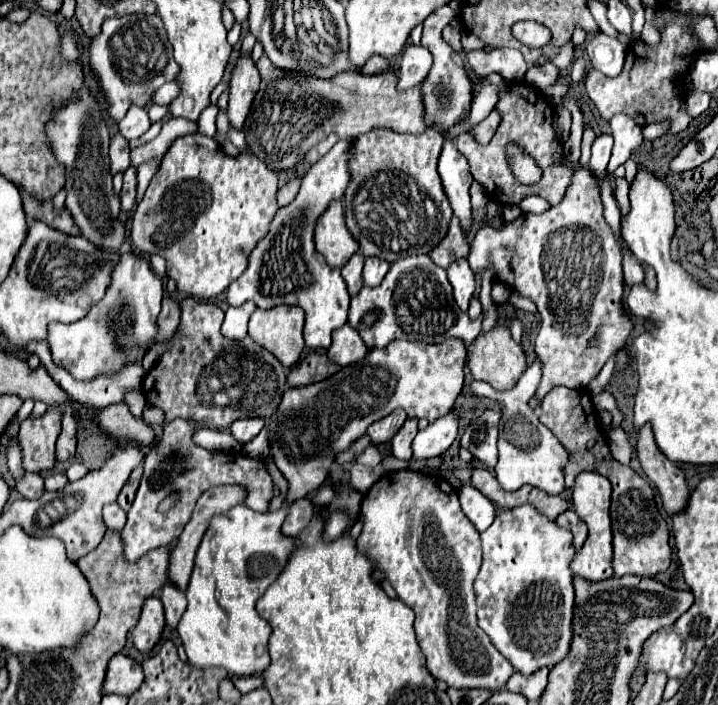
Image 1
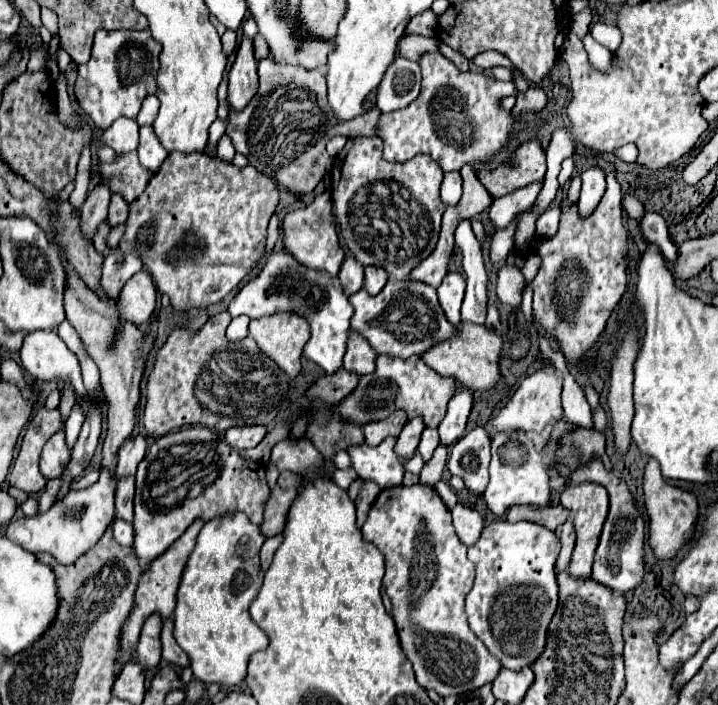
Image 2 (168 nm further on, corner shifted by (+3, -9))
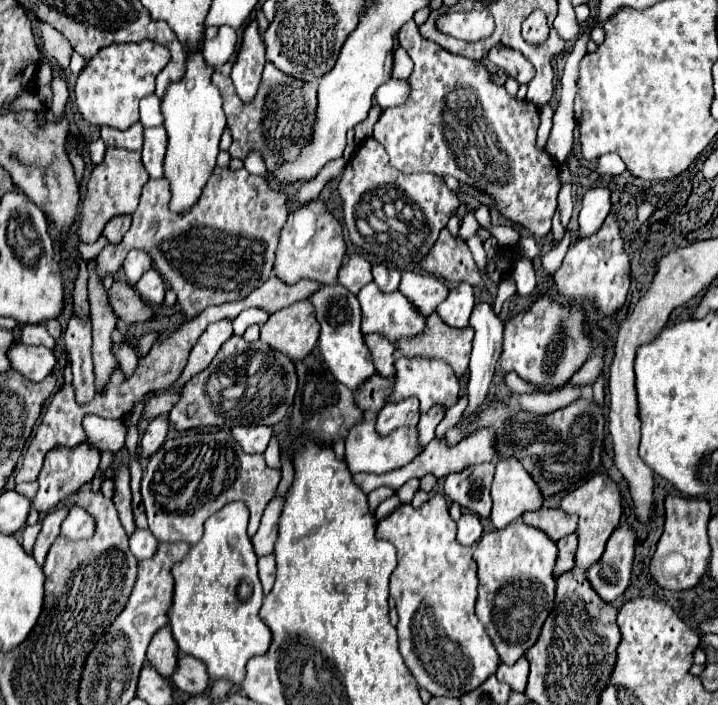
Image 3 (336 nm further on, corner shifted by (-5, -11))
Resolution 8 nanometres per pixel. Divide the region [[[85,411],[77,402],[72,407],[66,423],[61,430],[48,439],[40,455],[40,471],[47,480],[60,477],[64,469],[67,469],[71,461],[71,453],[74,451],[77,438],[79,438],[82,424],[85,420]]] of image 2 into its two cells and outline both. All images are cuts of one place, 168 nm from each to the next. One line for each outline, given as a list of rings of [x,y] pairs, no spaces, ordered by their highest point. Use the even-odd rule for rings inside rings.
[[[77,402],[75,406],[72,407],[71,414],[68,415],[66,423],[64,423],[65,439],[70,453],[74,451],[74,446],[76,445],[77,438],[79,438],[81,427],[85,420],[85,415],[82,404]]]
[[[65,427],[48,439],[40,455],[40,471],[47,480],[60,477],[71,461],[70,449],[65,439]]]

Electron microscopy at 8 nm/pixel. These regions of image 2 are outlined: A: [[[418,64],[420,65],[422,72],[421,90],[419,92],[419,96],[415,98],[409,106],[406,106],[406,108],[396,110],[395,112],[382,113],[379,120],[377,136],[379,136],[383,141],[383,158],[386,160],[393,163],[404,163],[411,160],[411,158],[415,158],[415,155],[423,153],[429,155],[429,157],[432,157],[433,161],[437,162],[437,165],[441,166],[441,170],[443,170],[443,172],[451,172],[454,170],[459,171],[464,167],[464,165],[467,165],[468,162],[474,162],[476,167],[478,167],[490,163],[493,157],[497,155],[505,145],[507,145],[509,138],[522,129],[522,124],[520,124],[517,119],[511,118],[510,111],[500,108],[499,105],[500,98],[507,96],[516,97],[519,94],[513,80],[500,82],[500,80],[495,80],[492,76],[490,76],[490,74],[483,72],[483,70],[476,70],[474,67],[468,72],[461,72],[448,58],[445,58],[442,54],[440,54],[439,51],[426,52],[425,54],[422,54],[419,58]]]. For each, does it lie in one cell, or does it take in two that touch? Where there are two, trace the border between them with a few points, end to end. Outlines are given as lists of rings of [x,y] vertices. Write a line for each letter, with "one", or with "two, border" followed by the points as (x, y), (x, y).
A: one

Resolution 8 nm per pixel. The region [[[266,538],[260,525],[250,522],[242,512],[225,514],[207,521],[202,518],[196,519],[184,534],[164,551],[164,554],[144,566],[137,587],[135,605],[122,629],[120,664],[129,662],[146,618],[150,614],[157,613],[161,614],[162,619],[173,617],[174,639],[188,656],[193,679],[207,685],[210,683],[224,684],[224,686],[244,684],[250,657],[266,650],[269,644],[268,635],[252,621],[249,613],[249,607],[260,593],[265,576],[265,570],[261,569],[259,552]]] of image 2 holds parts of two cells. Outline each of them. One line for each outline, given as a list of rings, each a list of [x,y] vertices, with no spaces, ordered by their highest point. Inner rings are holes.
[[[242,512],[207,520],[200,529],[194,551],[189,554],[186,561],[173,614],[174,639],[188,656],[193,679],[207,685],[210,683],[224,684],[224,686],[244,684],[250,657],[268,647],[268,635],[252,621],[249,613],[249,607],[260,593],[265,576],[265,570],[261,569],[259,552],[266,538],[260,525],[250,522]]]
[[[202,518],[196,519],[194,523],[184,531],[184,534],[182,534],[178,540],[174,541],[168,550],[164,551],[164,554],[153,559],[153,562],[149,562],[149,565],[144,566],[140,584],[137,587],[135,605],[122,629],[121,654],[119,657],[121,665],[129,662],[129,659],[131,659],[133,655],[132,650],[138,643],[141,628],[150,614],[161,614],[162,619],[173,617],[177,603],[177,590],[179,590],[182,574],[186,567],[186,561],[188,561],[189,554],[192,554],[194,551],[198,533],[204,524],[205,521],[202,520]]]

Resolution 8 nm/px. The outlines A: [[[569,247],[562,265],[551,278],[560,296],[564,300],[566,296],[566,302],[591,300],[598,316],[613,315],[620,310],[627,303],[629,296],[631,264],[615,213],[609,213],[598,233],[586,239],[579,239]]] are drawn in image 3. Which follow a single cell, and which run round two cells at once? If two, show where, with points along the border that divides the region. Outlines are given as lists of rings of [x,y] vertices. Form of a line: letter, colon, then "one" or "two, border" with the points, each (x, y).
A: one

